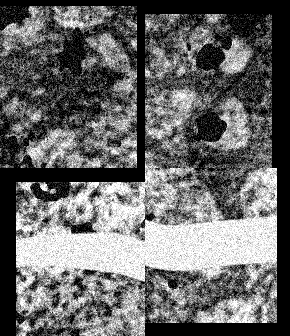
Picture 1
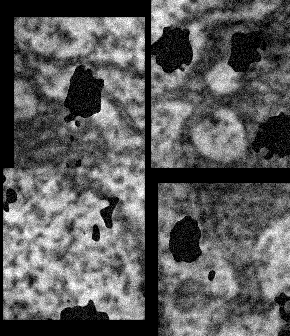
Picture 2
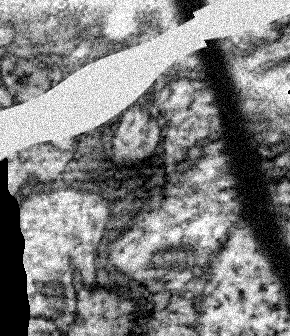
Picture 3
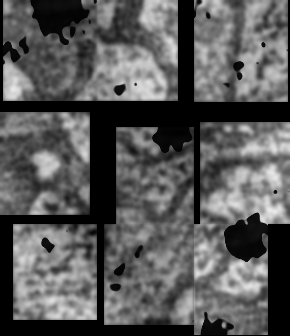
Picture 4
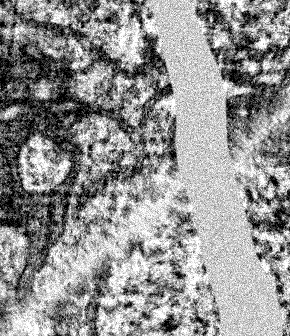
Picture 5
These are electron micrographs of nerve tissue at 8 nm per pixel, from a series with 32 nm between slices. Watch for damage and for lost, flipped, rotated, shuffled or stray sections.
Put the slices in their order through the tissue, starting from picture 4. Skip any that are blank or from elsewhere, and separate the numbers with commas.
4, 2, 1, 3, 5

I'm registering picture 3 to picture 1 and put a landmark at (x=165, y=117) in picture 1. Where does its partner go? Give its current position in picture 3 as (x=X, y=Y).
(x=190, y=113)

